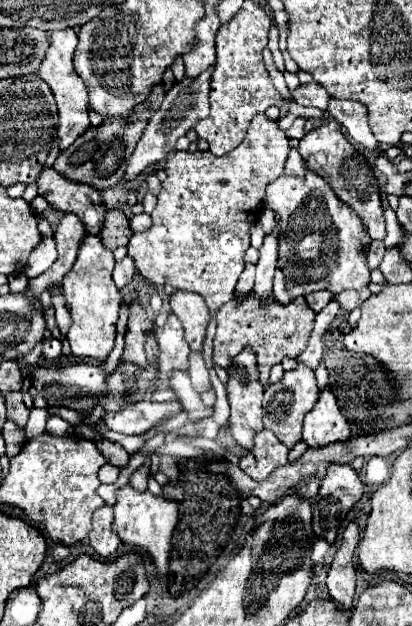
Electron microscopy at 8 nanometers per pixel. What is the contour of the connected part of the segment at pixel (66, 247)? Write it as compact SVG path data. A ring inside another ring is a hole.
M66 214L62 218L62 222L58 224L58 228L54 232L58 258L44 274L40 274L38 278L28 280L28 290L30 292L40 296L44 290L48 290L48 286L52 286L54 282L60 282L64 278L64 274L70 272L70 268L72 268L72 264L76 260L78 244L84 238L84 234L86 234L86 228L84 228L84 224L82 224L82 220L78 216Z

